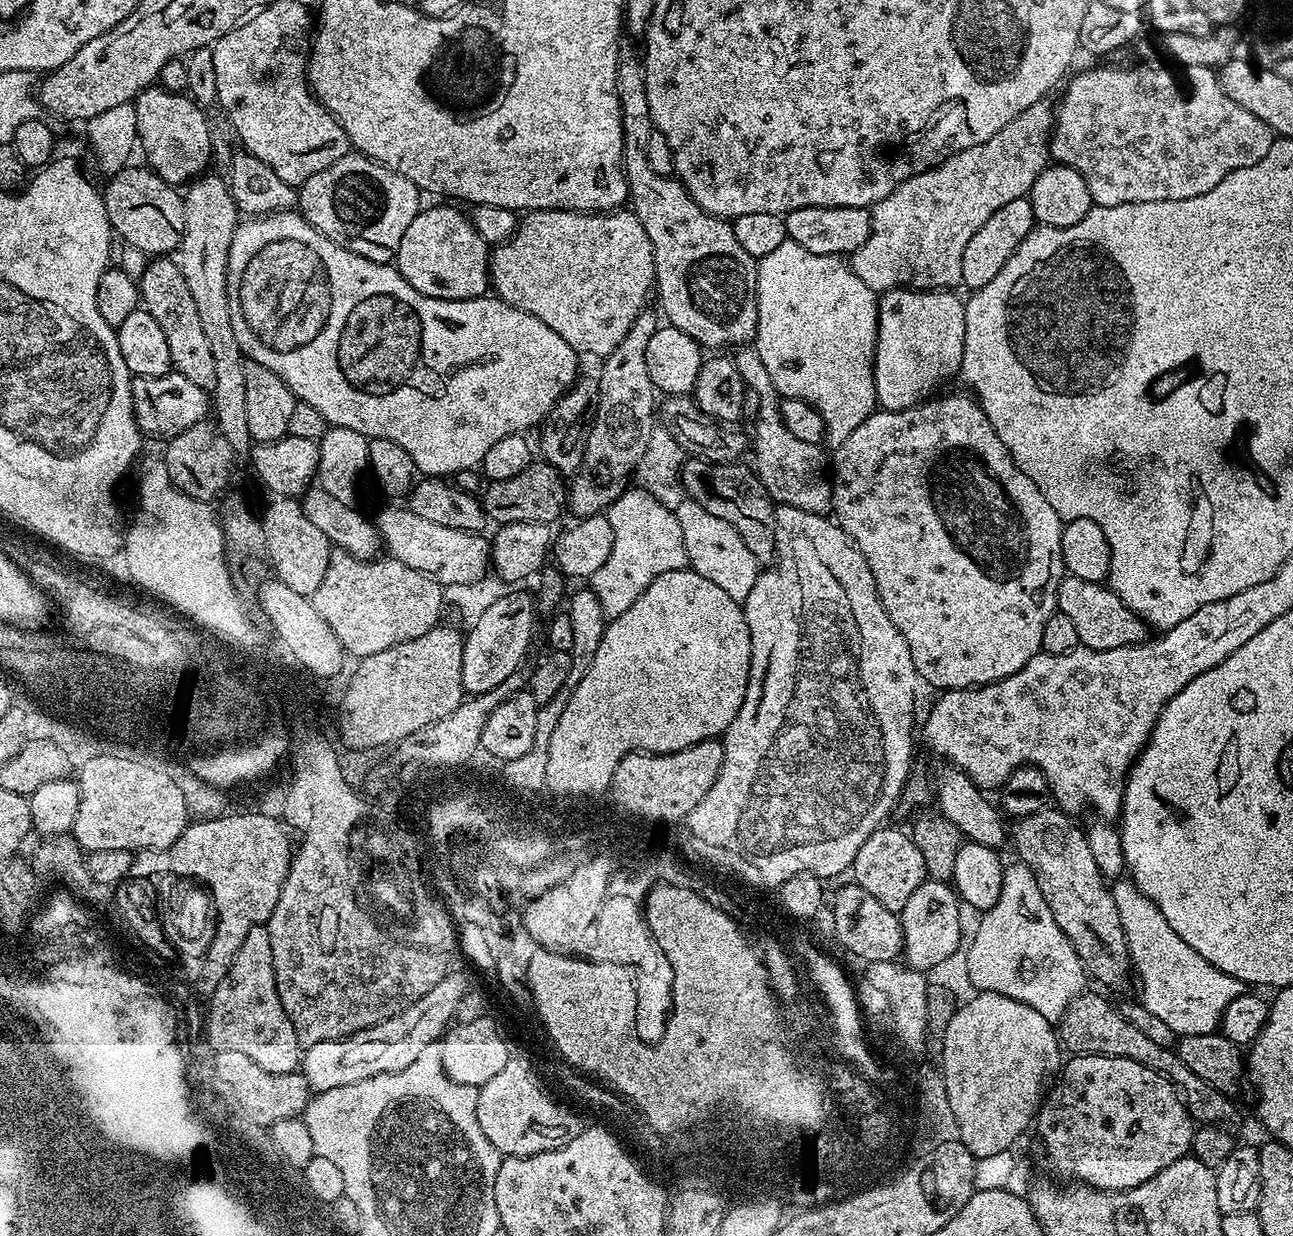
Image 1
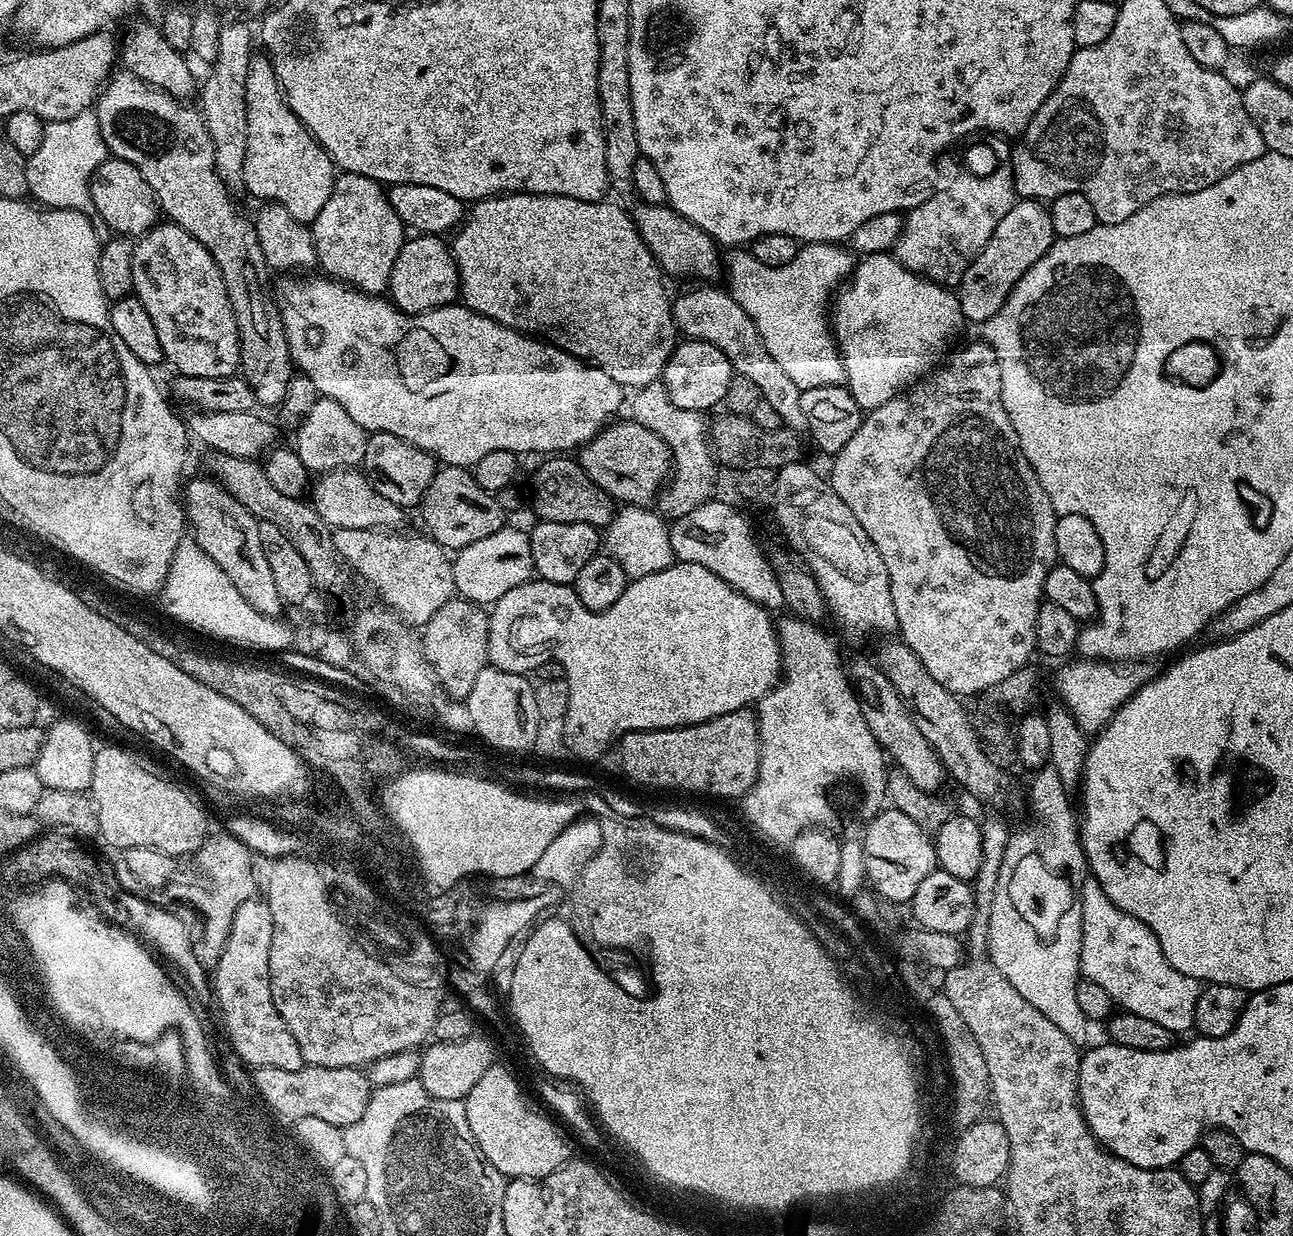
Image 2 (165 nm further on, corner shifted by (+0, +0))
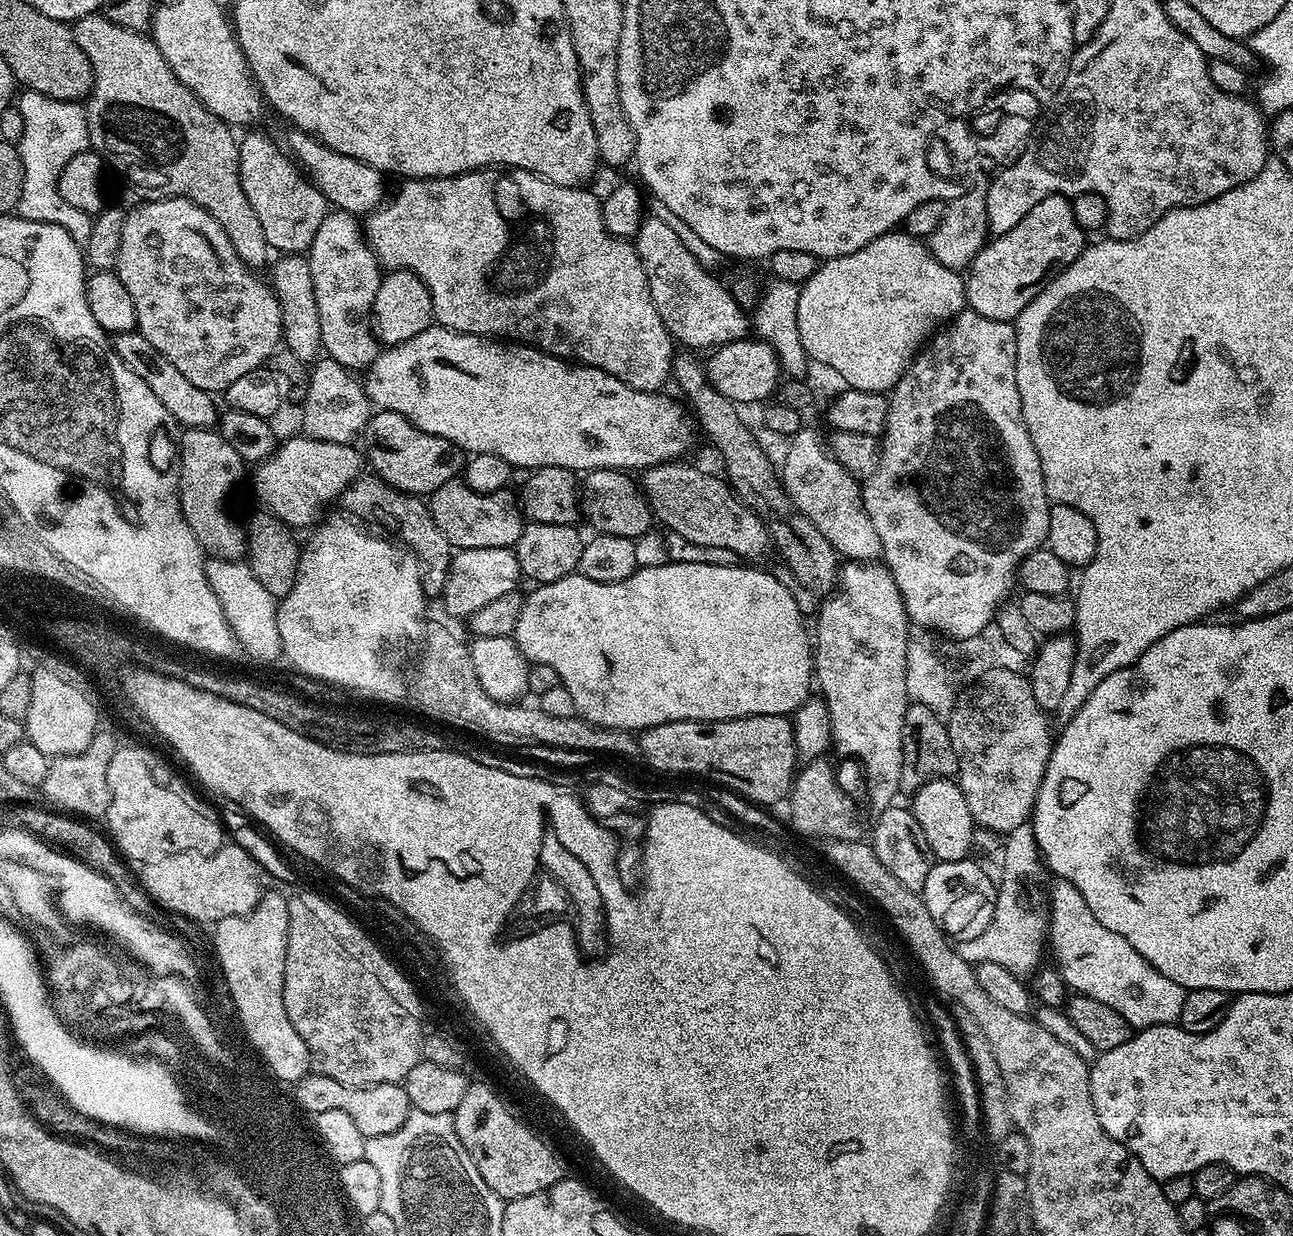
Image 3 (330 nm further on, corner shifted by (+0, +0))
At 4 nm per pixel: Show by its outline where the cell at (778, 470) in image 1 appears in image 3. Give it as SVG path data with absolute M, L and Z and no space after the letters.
M645 215L640 229L635 234L634 243L638 258L642 258L642 270L646 270L646 282L650 282L650 298L654 298L658 318L662 318L666 330L677 345L684 344L680 346L688 350L700 350L696 348L712 350L721 344L728 344L732 340L745 339L749 335L749 313L747 316L744 313L747 311L737 303L731 291L725 285L723 288L712 277L715 275L709 269L703 268L698 262L698 258L694 258L694 254L690 254L690 250L686 250L686 246L682 246L678 234L674 234L674 230L670 230L670 226L658 222L658 218Z

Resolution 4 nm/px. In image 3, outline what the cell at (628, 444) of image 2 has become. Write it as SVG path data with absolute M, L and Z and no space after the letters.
M677 458L643 469L641 476L644 477L639 477L638 483L652 508L653 517L659 523L661 520L667 531L682 534L686 542L730 550L733 557L745 556L748 562L759 561L756 559L766 555L768 548L770 552L773 547L772 535L768 533L764 520L738 499L727 479L719 475L711 476L684 462Z

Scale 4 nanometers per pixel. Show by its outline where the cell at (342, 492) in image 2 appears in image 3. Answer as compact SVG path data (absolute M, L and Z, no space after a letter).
M297 434L285 444L283 441L272 455L255 465L252 488L257 498L264 503L261 505L288 525L289 529L311 529L321 519L320 507L331 500L332 503L339 501L341 494L361 475L362 456L354 449L352 444L322 442Z

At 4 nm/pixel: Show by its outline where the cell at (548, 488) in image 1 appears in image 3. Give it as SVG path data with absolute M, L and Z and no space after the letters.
M596 468L583 477L580 484L580 511L583 519L585 521L588 519L589 526L596 528L592 530L606 536L625 536L636 540L637 537L645 535L653 527L654 517L648 499L645 498L639 483L635 479L631 480L628 476L631 475L619 468Z

